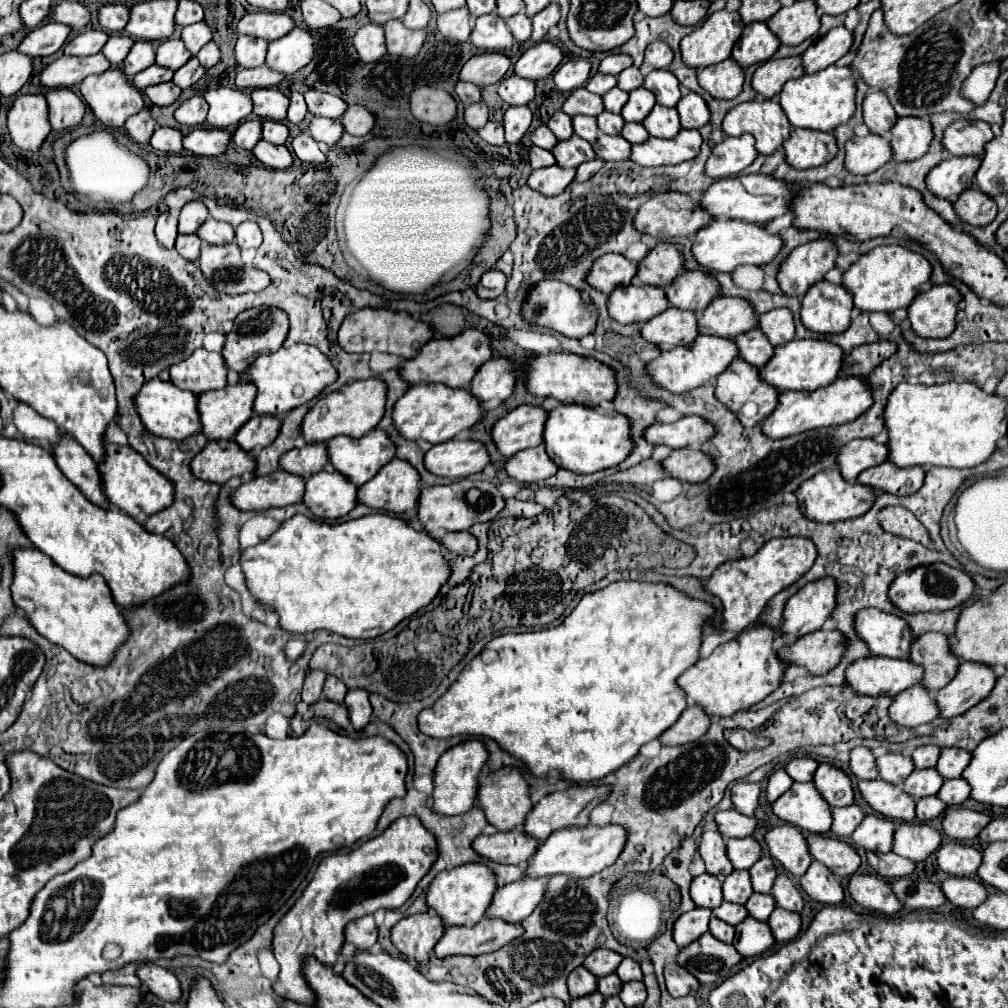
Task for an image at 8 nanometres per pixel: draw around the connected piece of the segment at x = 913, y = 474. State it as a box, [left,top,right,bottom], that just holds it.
[856,462,924,496]

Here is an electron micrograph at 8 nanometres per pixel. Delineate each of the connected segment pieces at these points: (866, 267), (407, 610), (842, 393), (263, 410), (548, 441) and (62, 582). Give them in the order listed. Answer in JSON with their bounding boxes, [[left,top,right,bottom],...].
[[842,246,932,314],[240,514,450,638],[760,378,872,440],[240,344,336,416],[544,404,632,474],[12,548,128,666]]

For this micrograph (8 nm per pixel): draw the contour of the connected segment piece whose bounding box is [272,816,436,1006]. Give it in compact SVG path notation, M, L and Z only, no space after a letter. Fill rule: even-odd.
M412 816L398 818L380 836L370 838L352 852L322 858L308 888L274 928L272 952L280 964L278 980L272 986L274 994L280 1000L314 1006L316 996L302 972L304 960L314 956L324 966L334 966L346 942L346 924L374 914L380 908L400 908L412 896L416 884L424 878L434 860L436 840Z

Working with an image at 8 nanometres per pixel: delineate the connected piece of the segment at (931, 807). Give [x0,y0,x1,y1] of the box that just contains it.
[916,796,946,822]

